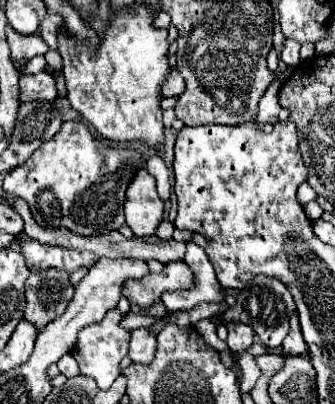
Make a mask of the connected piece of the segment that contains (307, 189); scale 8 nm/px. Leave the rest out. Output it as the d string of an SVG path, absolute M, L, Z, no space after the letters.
M303 182L298 190L297 190L297 200L300 202L303 206L307 203L313 201L317 197L316 192L313 190L313 188L307 183Z

